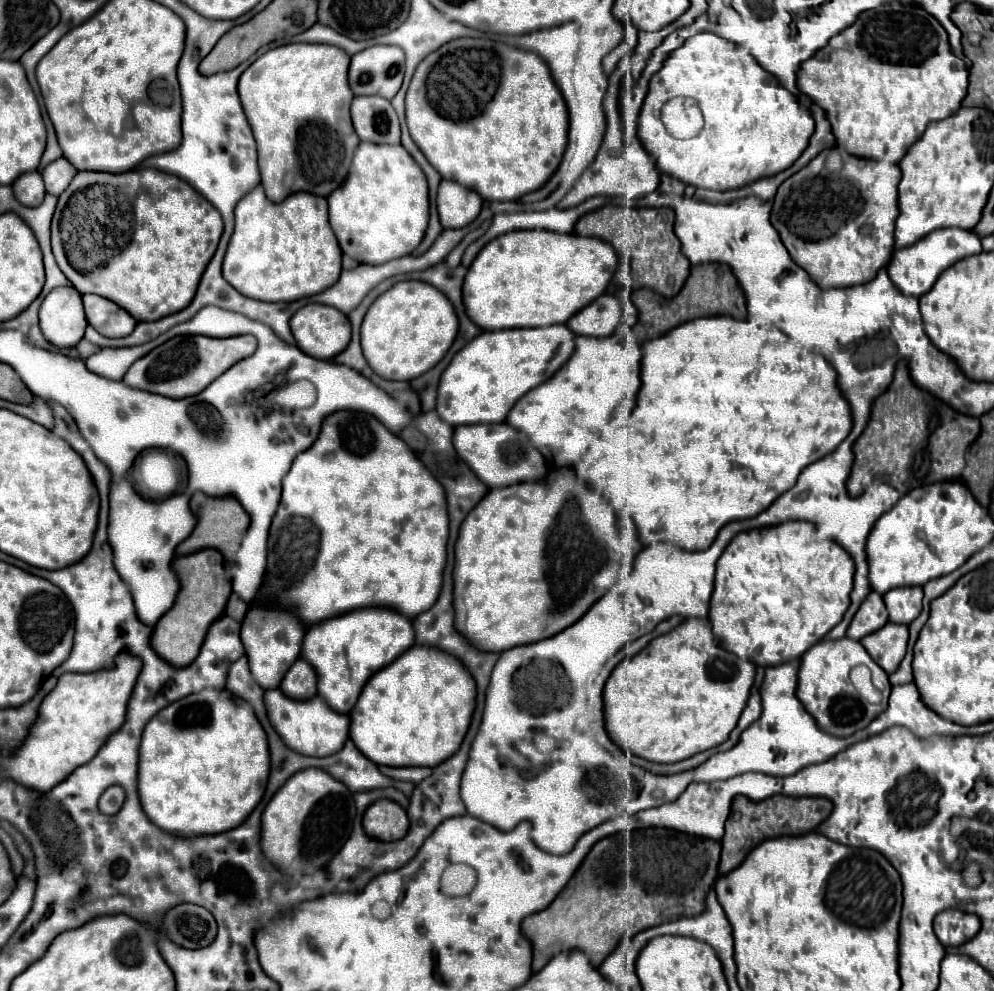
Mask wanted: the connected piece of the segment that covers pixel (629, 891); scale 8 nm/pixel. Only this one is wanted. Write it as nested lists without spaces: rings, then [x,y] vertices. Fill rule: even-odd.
[[[665,828],[629,830],[599,840],[585,856],[593,858],[593,864],[583,864],[581,884],[573,886],[571,896],[561,900],[559,894],[547,910],[523,920],[523,936],[533,948],[533,972],[539,972],[563,946],[579,948],[599,968],[629,930],[635,935],[681,916],[701,914],[703,898],[717,878],[719,852],[717,842]]]

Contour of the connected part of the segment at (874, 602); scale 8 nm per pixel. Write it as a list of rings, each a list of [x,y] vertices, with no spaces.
[[[871,592],[863,604],[859,606],[857,614],[853,616],[849,628],[847,628],[847,638],[851,640],[861,640],[861,634],[871,634],[875,630],[879,630],[883,624],[887,624],[887,610],[883,604],[881,594]]]

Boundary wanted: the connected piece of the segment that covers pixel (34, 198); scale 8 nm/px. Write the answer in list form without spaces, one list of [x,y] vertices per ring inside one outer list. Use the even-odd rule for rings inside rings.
[[[27,172],[25,176],[19,176],[11,186],[13,194],[23,206],[37,206],[45,198],[43,178],[39,172]]]

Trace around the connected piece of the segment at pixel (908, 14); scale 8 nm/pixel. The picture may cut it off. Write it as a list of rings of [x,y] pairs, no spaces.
[[[893,2],[861,12],[849,28],[833,36],[825,48],[805,60],[797,72],[797,88],[825,110],[837,148],[867,160],[897,164],[929,122],[957,112],[967,94],[967,68],[963,60],[953,56],[945,28],[931,14],[917,6]]]

